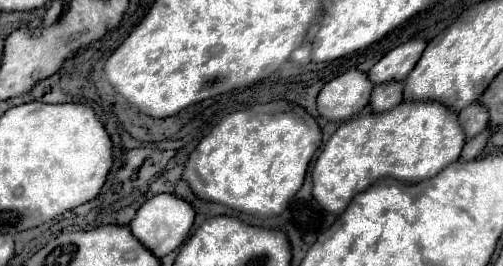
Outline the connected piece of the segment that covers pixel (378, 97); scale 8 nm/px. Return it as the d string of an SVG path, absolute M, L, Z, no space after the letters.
M387 81L373 89L371 93L371 107L373 111L389 111L403 101L403 83Z

